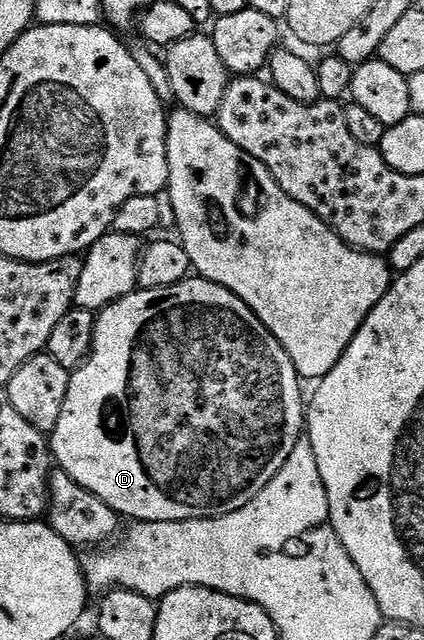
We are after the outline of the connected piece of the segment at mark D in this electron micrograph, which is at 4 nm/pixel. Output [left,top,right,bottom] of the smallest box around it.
[50,276,306,522]

